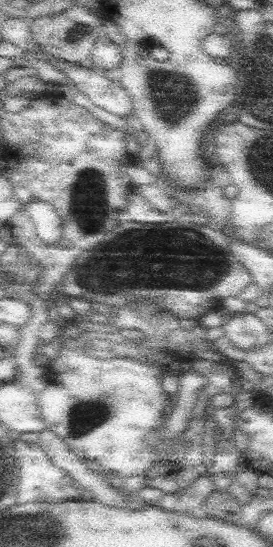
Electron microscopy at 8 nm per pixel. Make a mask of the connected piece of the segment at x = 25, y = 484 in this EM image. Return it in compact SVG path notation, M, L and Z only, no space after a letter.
M38 441L36 443L16 442L16 454L20 460L17 503L29 502L57 503L67 500L78 500L83 493L83 486L68 474L63 468L56 466Z

